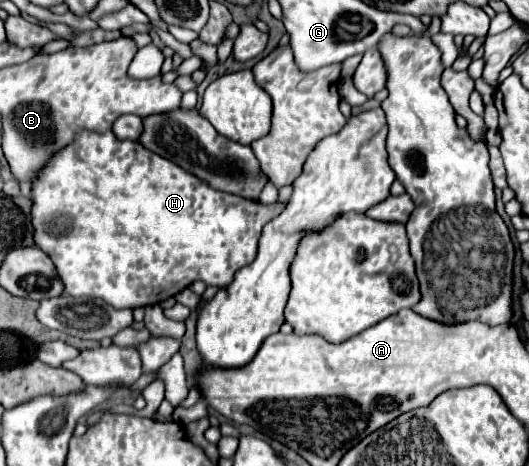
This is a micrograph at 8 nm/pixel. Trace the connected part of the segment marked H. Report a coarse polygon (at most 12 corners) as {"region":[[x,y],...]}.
{"region":[[84,131],[34,179],[66,293],[228,287],[286,203]]}

